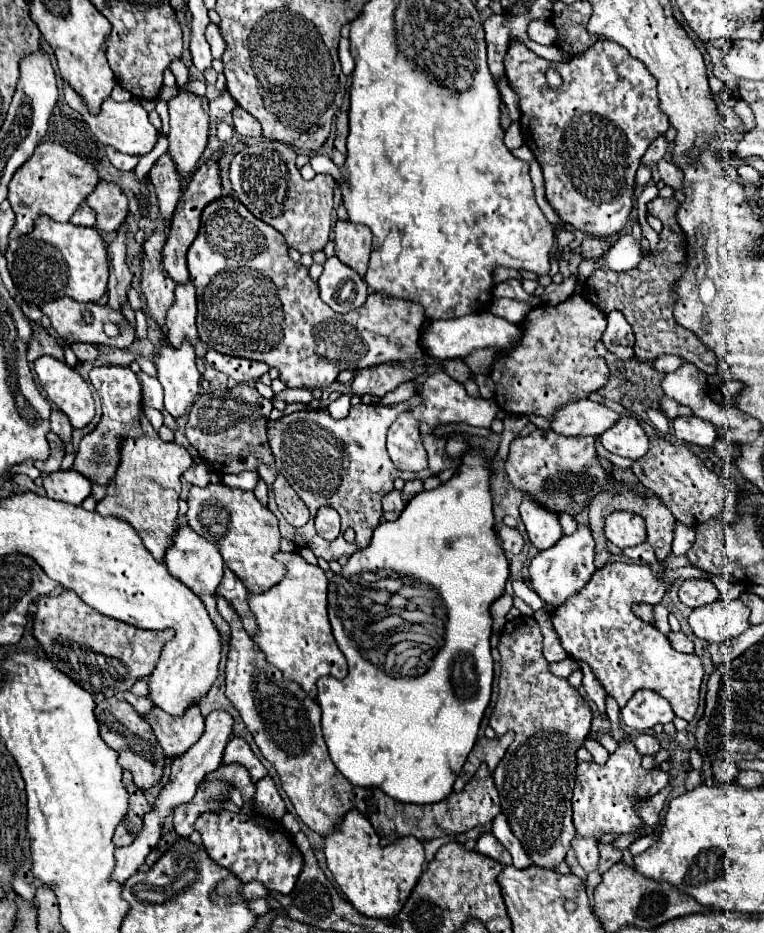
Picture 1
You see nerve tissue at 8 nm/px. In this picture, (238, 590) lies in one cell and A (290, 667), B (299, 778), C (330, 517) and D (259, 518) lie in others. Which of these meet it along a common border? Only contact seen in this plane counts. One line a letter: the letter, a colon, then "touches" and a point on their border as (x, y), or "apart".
A: touches (252, 613)
B: touches (237, 615)
C: apart
D: touches (237, 577)

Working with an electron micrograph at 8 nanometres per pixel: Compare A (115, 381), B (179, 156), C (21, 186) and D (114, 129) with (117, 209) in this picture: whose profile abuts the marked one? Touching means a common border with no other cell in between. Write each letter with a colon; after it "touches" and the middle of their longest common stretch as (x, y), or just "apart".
A: apart
B: apart
C: touches (93, 190)
D: apart

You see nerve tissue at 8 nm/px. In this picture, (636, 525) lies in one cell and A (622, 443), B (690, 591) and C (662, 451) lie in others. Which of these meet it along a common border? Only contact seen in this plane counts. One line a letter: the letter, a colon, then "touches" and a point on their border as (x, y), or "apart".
A: apart
B: apart
C: apart

